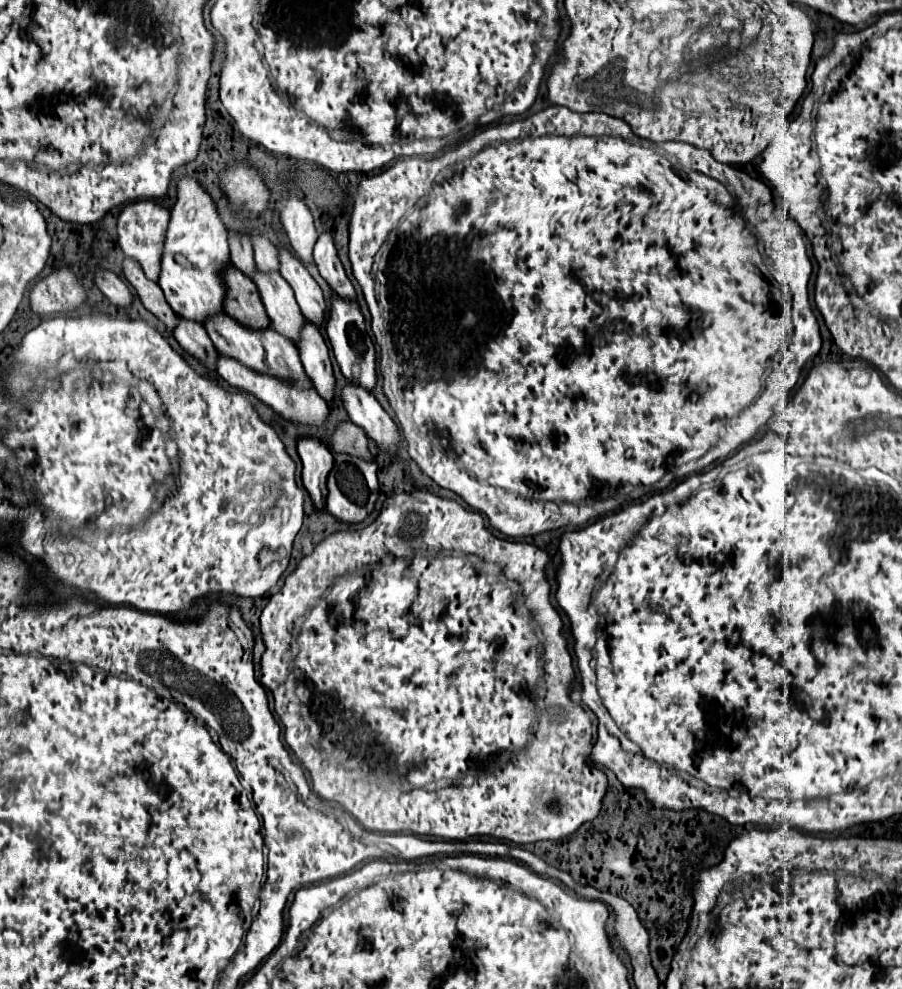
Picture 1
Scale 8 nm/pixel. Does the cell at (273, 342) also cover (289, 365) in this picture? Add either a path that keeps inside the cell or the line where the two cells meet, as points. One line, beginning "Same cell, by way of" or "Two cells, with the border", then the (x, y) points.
Same cell, by way of (284, 346)

